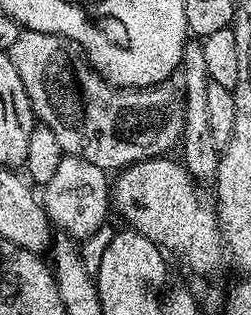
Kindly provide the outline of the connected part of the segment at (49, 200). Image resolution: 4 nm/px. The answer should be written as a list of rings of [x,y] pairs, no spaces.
[[[62,154],[59,169],[51,176],[51,181],[43,184],[43,206],[45,214],[58,232],[74,241],[89,239],[105,223],[105,214],[111,211],[111,179],[99,165],[83,161],[83,157]]]

